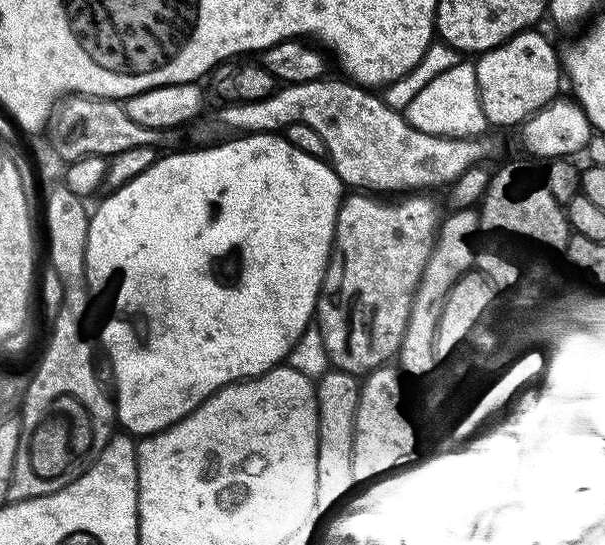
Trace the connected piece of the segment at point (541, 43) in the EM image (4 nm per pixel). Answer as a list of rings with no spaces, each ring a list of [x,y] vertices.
[[[524,30],[518,32],[516,36],[510,36],[504,44],[498,44],[495,48],[490,48],[488,52],[482,53],[474,61],[475,73],[477,74],[477,86],[479,87],[479,105],[483,107],[483,116],[486,119],[491,119],[495,124],[513,124],[516,125],[518,122],[526,120],[528,117],[535,114],[535,112],[542,110],[547,104],[554,101],[556,97],[560,95],[559,92],[559,76],[561,80],[561,56],[555,53],[555,48],[542,36],[541,33],[535,32],[539,30]]]

